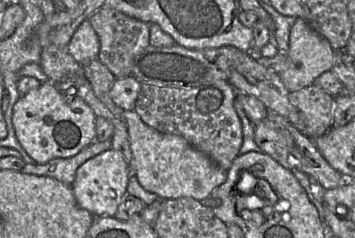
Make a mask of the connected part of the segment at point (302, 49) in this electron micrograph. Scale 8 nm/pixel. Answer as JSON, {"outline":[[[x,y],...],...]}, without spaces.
{"outline":[[[303,17],[297,18],[290,31],[286,53],[289,67],[278,74],[289,92],[311,86],[322,73],[331,70],[336,61],[336,53],[329,41],[318,34]]]}

